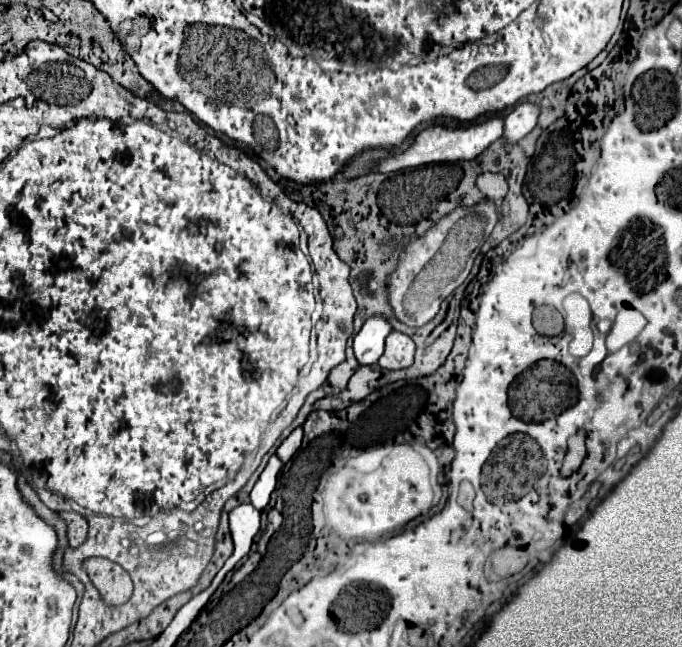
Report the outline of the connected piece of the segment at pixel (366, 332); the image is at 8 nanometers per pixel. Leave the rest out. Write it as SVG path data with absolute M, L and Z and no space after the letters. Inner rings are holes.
M372 317L354 337L354 357L358 365L374 365L384 353L384 339L392 331L390 323L384 317Z

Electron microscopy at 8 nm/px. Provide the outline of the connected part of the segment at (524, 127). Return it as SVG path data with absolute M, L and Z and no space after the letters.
M518 103L506 117L504 125L504 139L506 143L518 143L526 133L536 127L540 115L540 107L536 103Z

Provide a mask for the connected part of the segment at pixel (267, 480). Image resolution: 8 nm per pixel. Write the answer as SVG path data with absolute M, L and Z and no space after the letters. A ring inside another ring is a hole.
M272 455L270 461L268 461L268 465L266 465L266 469L262 471L260 479L256 481L256 485L254 485L252 493L250 493L250 501L252 501L252 505L258 511L262 511L268 505L270 495L272 495L272 491L276 487L276 477L278 477L280 467L282 467L280 461L276 461L276 455Z

